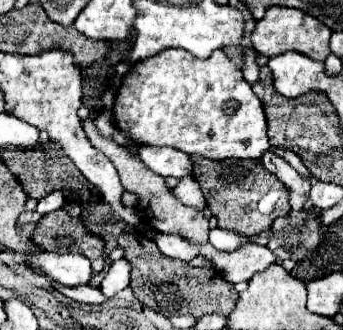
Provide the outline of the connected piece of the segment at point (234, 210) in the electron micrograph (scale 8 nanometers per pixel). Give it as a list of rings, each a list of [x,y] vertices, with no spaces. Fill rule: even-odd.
[[[200,156],[200,164],[194,170],[196,182],[204,192],[206,204],[218,218],[218,228],[232,230],[244,236],[256,236],[270,230],[272,222],[290,212],[288,188],[270,174],[258,160],[208,160]]]

